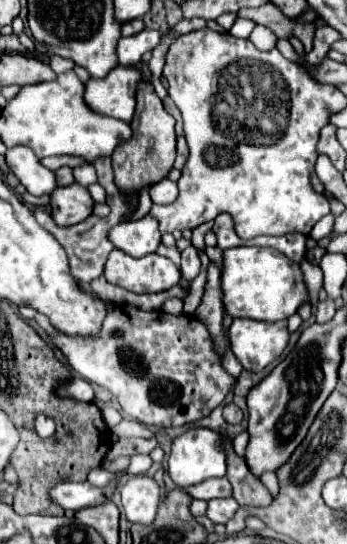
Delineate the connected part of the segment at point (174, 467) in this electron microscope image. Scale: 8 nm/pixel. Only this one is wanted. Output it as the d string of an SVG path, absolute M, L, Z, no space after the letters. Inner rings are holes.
M194 428L184 432L182 436L174 438L172 452L168 458L168 474L174 480L174 484L182 490L200 484L208 478L224 476L226 474L226 456L222 452L222 440L220 434L210 428Z

